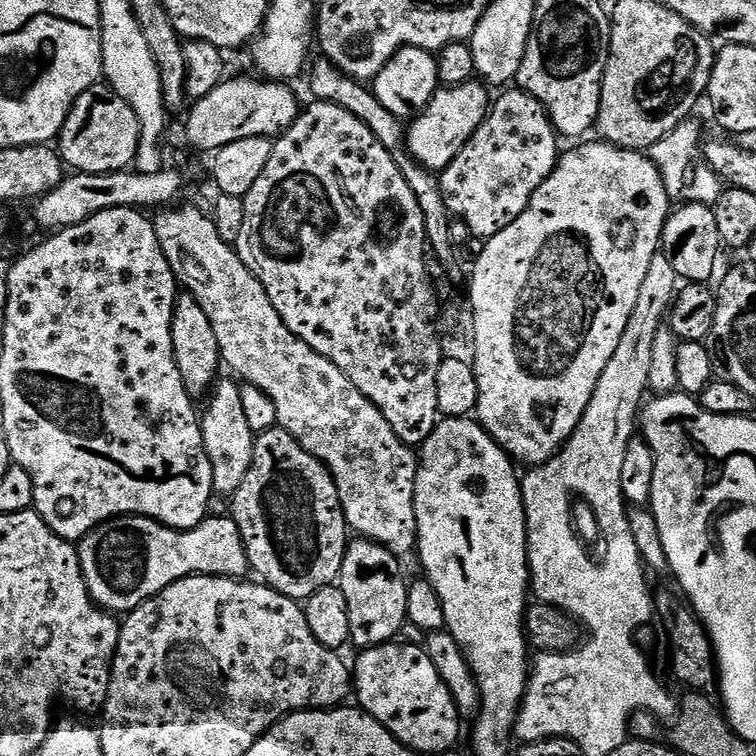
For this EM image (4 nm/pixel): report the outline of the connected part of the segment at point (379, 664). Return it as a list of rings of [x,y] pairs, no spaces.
[[[389,642],[378,644],[374,648],[365,648],[359,653],[360,661],[354,664],[354,696],[357,696],[359,707],[375,719],[382,722],[395,736],[413,748],[417,754],[424,752],[444,752],[460,740],[460,719],[462,713],[456,707],[456,699],[446,682],[440,677],[434,666],[427,647],[416,644]]]

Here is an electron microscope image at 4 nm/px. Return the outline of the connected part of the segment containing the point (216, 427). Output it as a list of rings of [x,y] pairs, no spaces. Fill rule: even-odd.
[[[222,384],[208,404],[206,412],[201,415],[204,448],[212,459],[212,465],[220,473],[217,479],[219,491],[235,493],[242,484],[245,474],[252,468],[253,450],[255,448],[255,431],[252,432],[246,406],[241,394],[232,386]]]

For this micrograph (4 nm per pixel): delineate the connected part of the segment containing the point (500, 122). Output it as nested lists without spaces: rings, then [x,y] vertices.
[[[523,90],[515,91],[504,92],[497,100],[495,97],[494,107],[489,111],[480,129],[464,145],[456,161],[443,169],[446,178],[450,178],[450,188],[440,188],[440,197],[444,199],[447,211],[453,217],[456,215],[474,235],[481,238],[498,234],[506,225],[513,224],[532,201],[538,186],[542,186],[542,182],[546,182],[548,175],[556,168],[558,133],[552,127],[548,113],[544,111],[544,106],[539,100]]]

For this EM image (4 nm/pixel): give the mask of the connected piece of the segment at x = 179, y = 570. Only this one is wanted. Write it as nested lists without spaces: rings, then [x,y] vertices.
[[[228,514],[209,515],[197,528],[187,530],[168,528],[147,516],[132,516],[128,532],[136,536],[136,556],[140,556],[140,572],[144,572],[144,576],[140,576],[140,580],[128,580],[128,584],[136,584],[136,588],[132,588],[132,592],[120,592],[120,596],[112,600],[112,604],[120,604],[120,614],[124,614],[124,604],[134,609],[187,576],[244,578],[250,572],[249,556],[239,527]]]

